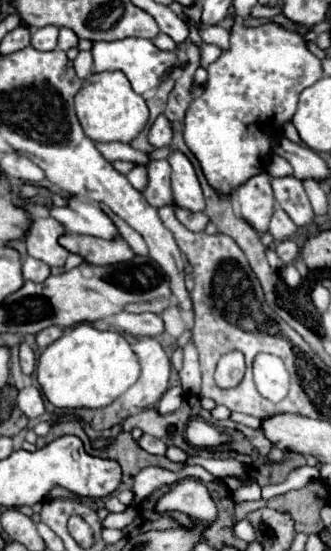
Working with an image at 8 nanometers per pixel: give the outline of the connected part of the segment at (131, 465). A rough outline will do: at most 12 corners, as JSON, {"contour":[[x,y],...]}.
{"contour":[[120,433],[106,459],[122,465],[122,489],[132,489],[144,467],[180,471],[182,463],[150,455],[130,433]]}

